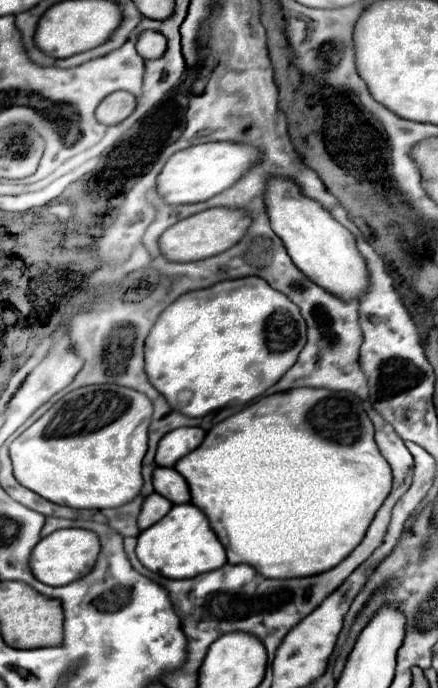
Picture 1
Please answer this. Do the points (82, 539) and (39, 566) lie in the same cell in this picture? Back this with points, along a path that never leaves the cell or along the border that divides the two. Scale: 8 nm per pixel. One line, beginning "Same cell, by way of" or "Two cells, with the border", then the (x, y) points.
Same cell, by way of (60, 557)

